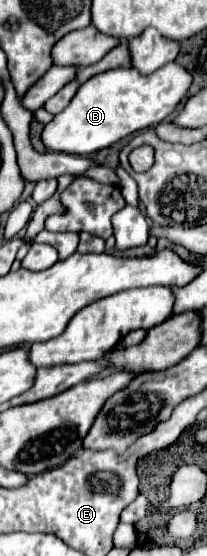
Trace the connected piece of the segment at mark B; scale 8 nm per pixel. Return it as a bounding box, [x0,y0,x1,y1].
[41,63,191,155]

